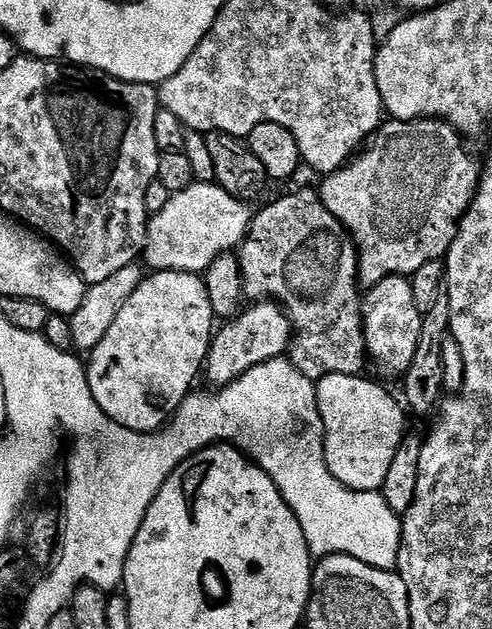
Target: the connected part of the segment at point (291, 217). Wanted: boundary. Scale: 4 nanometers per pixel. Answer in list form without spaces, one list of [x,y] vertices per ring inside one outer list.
[[[315,189],[284,194],[261,214],[259,211],[248,228],[247,238],[238,247],[238,257],[245,295],[252,300],[279,304],[295,327],[290,360],[302,376],[319,380],[331,374],[365,373],[368,345],[364,339],[360,256],[348,229],[336,219],[330,208],[326,208]]]

